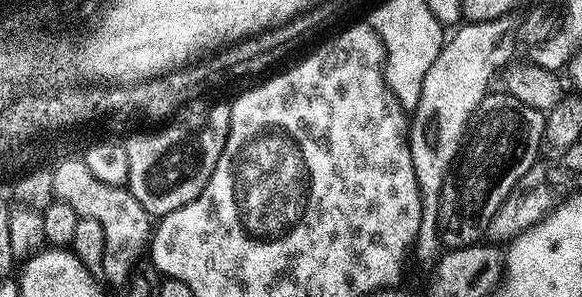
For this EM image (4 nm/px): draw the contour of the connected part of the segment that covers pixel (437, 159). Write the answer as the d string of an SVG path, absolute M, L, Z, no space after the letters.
M510 16L459 25L451 33L455 34L443 41L440 56L436 56L436 64L432 64L432 68L428 68L428 76L424 76L420 100L408 122L412 168L416 168L416 180L422 189L422 219L416 243L416 254L422 258L439 253L438 201L442 199L446 173L462 148L466 127L470 125L476 108L480 108L491 89L490 81L494 73L510 58L509 52L502 50L502 45L509 40L510 34L512 38L515 26L515 19Z

